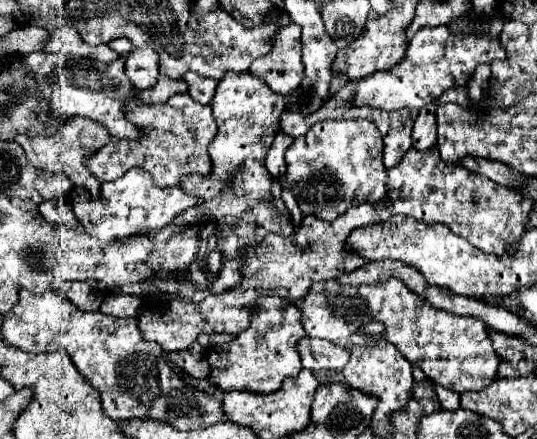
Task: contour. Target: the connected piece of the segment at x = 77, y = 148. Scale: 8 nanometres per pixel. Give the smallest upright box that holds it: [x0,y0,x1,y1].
[16,116,110,200]

